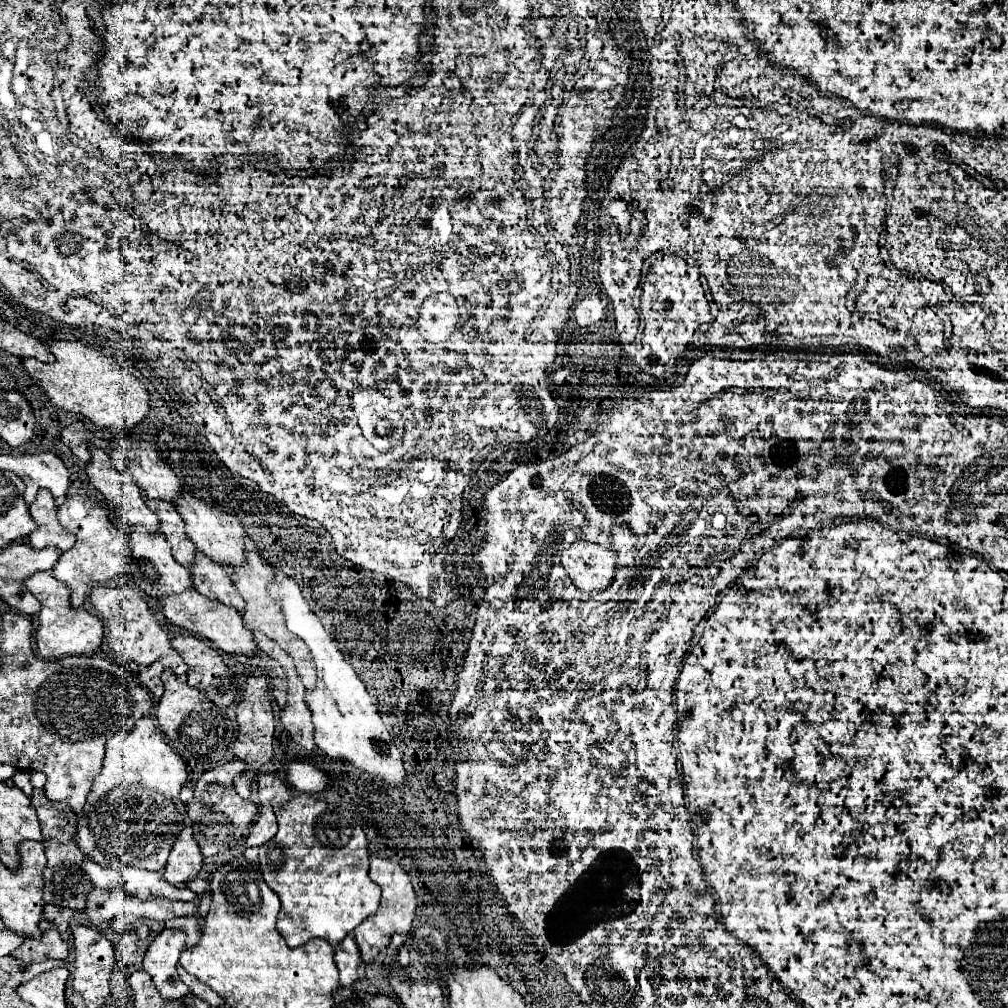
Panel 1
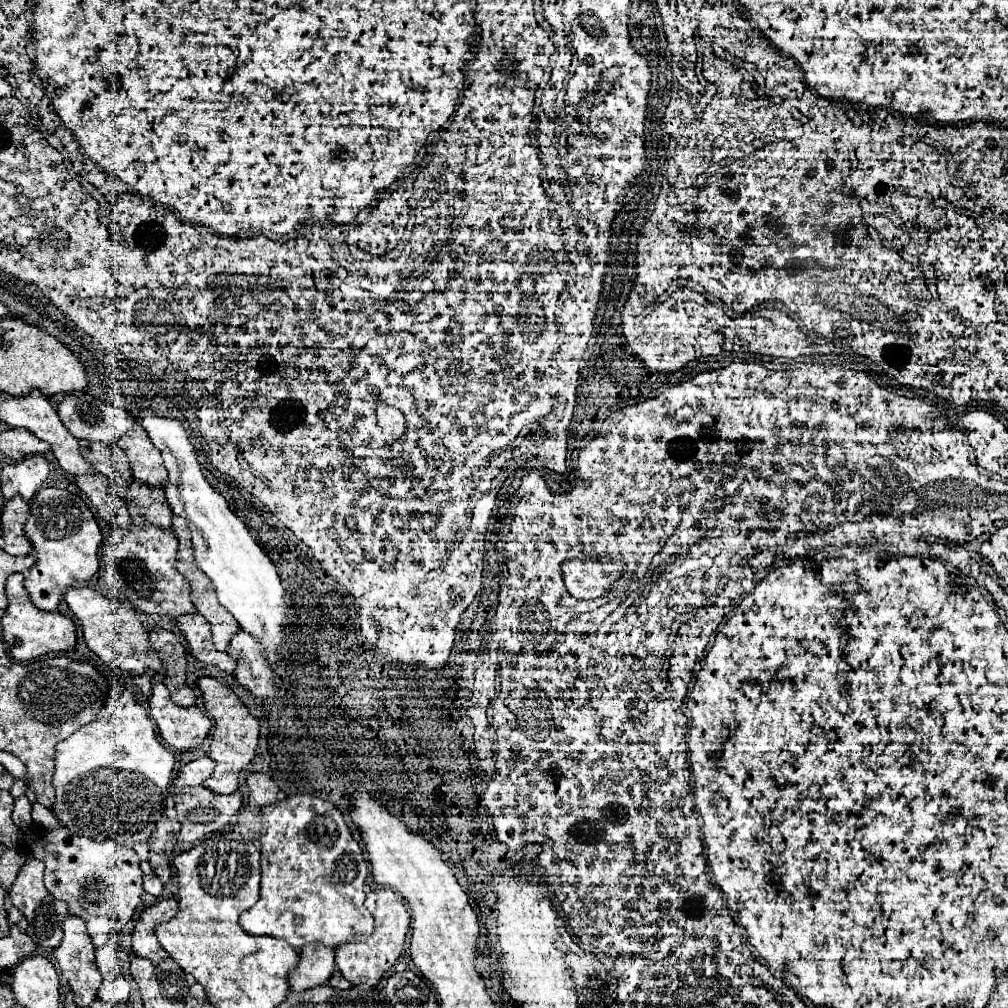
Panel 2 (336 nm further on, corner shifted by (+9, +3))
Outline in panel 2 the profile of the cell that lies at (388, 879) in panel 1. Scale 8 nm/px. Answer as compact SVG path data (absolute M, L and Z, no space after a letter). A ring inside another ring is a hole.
M378 890L366 894L366 908L374 916L374 934L364 944L342 944L336 950L336 968L342 976L352 984L370 984L376 986L386 972L394 966L394 962L404 952L404 938L410 924L410 914L402 902L402 896L394 890Z

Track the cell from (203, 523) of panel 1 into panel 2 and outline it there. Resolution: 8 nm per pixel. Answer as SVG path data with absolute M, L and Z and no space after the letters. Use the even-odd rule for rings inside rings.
M134 424L134 428L116 442L116 448L128 456L130 470L136 480L144 480L150 486L162 488L162 480L166 480L166 468L158 456L158 450L140 428L140 424Z

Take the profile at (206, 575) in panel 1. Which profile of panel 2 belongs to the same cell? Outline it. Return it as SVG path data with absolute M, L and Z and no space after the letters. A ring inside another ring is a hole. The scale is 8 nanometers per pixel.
M132 480L128 484L126 504L128 504L130 516L138 516L138 518L146 516L150 522L158 524L160 528L172 530L172 524L170 524L172 512L160 488L152 488L142 480Z

